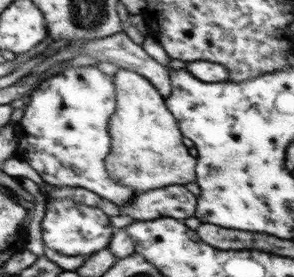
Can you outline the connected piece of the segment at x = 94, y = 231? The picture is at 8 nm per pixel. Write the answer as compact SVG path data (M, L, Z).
M69 198L47 199L45 215L42 220L43 240L51 250L65 256L87 256L108 248L115 228L98 207L86 206Z

